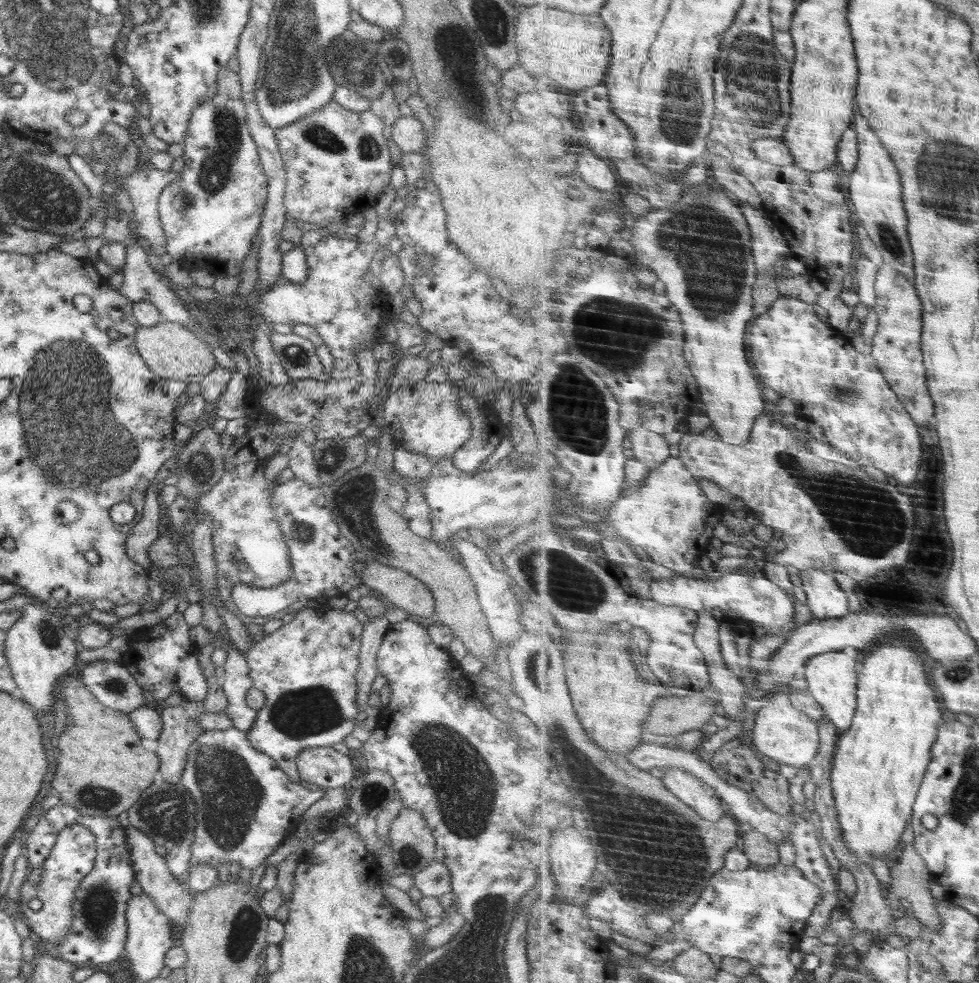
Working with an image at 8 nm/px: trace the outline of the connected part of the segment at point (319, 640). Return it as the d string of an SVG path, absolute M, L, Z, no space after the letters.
M305 608L295 614L292 622L268 635L256 638L255 645L242 652L250 668L249 675L253 688L266 697L266 704L257 710L257 715L247 733L252 748L267 754L290 780L298 783L299 772L295 763L298 753L315 746L334 746L342 742L354 730L354 724L362 717L358 704L356 671L359 665L360 636L364 625L352 612L342 609L315 610Z

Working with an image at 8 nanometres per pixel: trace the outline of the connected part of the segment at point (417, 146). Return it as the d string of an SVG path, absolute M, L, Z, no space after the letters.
M400 116L394 125L388 128L387 135L406 155L420 155L426 146L422 123L414 117Z

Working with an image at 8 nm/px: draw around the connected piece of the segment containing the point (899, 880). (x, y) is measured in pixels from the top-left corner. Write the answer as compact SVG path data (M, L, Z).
M903 844L902 852L903 855L900 858L900 862L892 868L892 893L906 898L913 905L914 915L923 925L929 926L934 930L941 930L945 925L945 920L940 916L936 899L932 895L932 890L930 890L930 882L934 880L934 874L931 872L926 859L916 849L916 844Z

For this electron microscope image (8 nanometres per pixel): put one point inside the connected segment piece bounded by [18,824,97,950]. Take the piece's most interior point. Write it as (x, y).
(72, 857)

